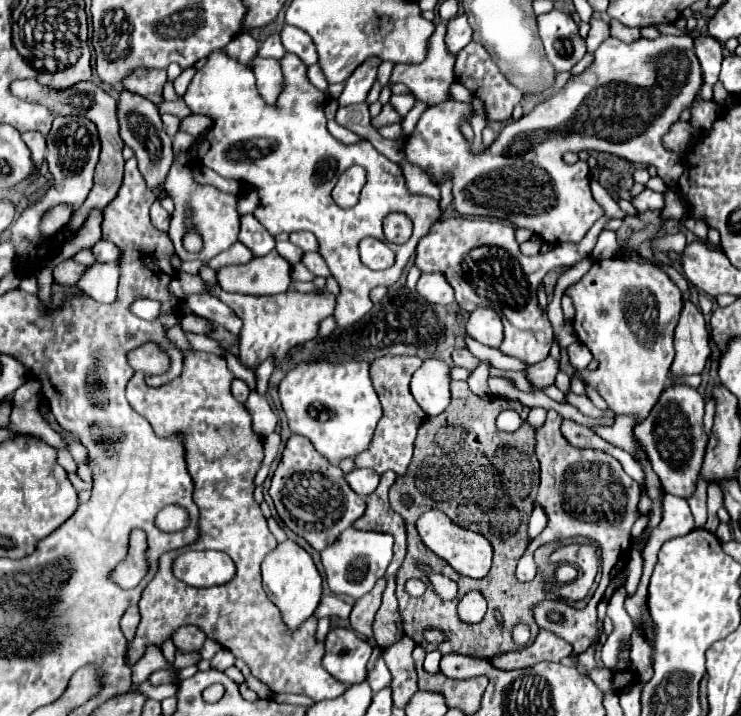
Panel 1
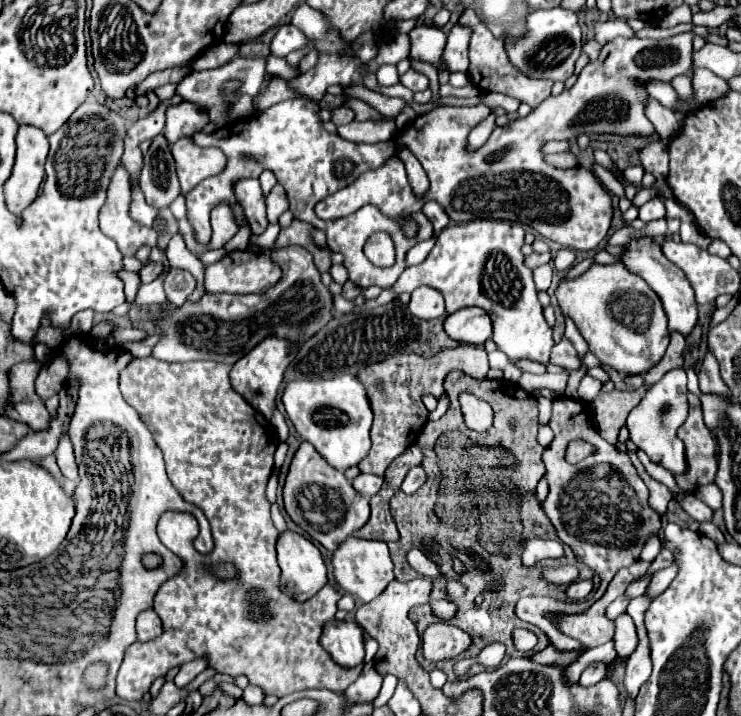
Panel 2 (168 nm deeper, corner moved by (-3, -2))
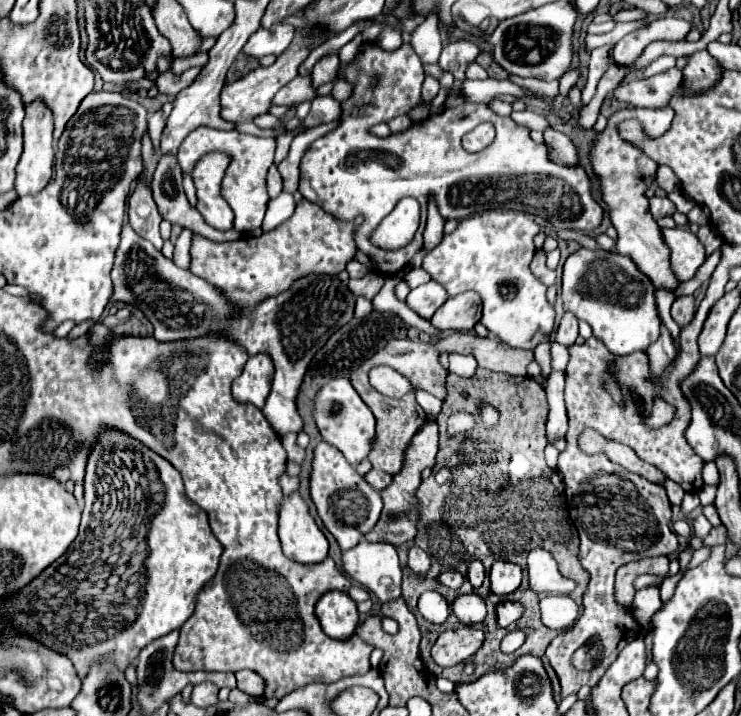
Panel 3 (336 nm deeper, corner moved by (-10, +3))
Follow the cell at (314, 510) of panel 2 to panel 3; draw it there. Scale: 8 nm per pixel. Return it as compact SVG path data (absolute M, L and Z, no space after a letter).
M324 441L316 447L310 493L322 523L336 537L342 551L356 547L380 519L380 511L382 511L380 493L374 487L370 487L362 475L358 475L358 471L344 459L344 455L336 447Z

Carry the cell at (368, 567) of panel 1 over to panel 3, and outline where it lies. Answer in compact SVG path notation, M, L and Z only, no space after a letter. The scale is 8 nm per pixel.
M364 539L354 549L342 553L342 565L352 579L364 585L380 601L394 601L402 597L402 569L394 545L370 543Z

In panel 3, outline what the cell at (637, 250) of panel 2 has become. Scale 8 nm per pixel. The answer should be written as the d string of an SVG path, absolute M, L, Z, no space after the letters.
M670 107L620 109L608 117L606 129L596 135L596 139L592 141L592 149L590 149L590 165L592 165L592 173L594 173L600 193L602 193L602 203L608 207L610 221L612 221L614 229L618 231L616 251L622 255L630 255L630 259L638 265L638 269L642 273L646 273L656 287L664 287L668 291L674 291L680 281L670 267L670 261L668 261L670 251L662 239L658 223L650 215L648 197L646 197L646 191L654 185L654 173L656 173L658 165L654 161L650 161L650 157L646 157L640 149L632 147L630 143L624 143L618 135L616 125L624 119L640 119L646 133L658 137L670 127L672 117L674 117L674 111Z

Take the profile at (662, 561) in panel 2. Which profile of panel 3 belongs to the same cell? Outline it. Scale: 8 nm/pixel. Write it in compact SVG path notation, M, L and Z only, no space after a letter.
M700 514L693 522L693 537L705 538L712 528L711 523L708 519Z

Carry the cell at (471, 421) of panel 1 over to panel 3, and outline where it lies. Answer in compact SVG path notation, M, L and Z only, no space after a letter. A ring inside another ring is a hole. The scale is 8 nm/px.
M478 369L472 379L462 379L450 373L446 387L448 395L436 419L440 427L440 449L432 471L438 471L440 467L450 467L454 479L450 481L450 485L438 485L432 475L420 483L418 501L422 505L422 515L418 523L418 535L404 547L418 545L426 551L432 551L436 561L446 567L458 567L458 563L480 559L486 573L490 571L494 561L512 561L524 571L522 585L514 591L514 597L526 607L526 611L522 619L514 625L514 629L522 629L526 633L526 641L516 653L506 655L500 651L500 641L508 633L508 629L502 629L496 623L496 605L502 599L490 591L488 581L484 581L484 585L478 589L478 595L486 599L488 617L484 619L484 623L478 625L486 633L486 639L484 645L470 659L474 663L474 673L466 675L462 667L440 669L430 657L426 657L426 651L420 651L420 659L432 673L444 675L454 683L472 683L486 671L512 667L518 655L544 657L546 647L558 635L558 631L542 625L538 609L540 595L536 595L528 585L526 557L530 549L538 547L540 543L552 543L552 555L558 561L558 571L564 577L576 581L576 589L570 593L576 603L582 601L582 593L588 585L588 573L582 571L582 565L578 561L580 539L576 527L568 519L564 483L560 479L560 473L548 467L544 459L548 419L544 387L532 377L512 377L488 369ZM460 391L468 391L468 399L460 397ZM480 403L492 405L500 415L498 423L492 429L486 429L480 421ZM462 409L472 413L478 425L476 429L472 429L472 435L450 439L446 433L446 421L454 411Z

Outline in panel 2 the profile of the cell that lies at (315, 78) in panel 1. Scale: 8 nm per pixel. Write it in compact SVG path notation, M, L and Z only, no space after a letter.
M269 56L267 59L266 71L276 74L287 80L299 76L301 73L298 69L291 67L285 58Z

